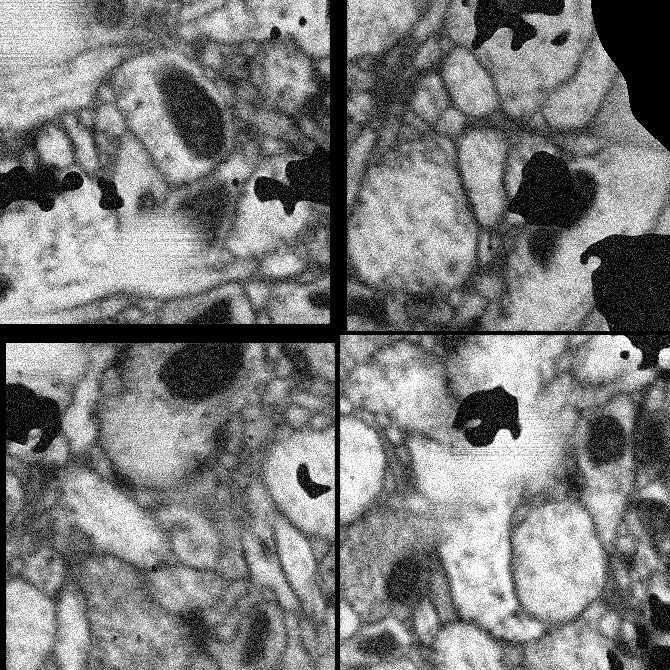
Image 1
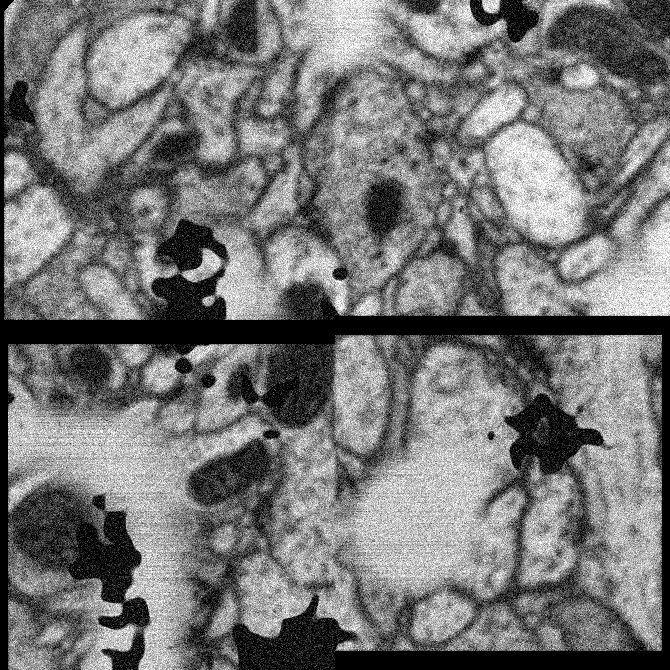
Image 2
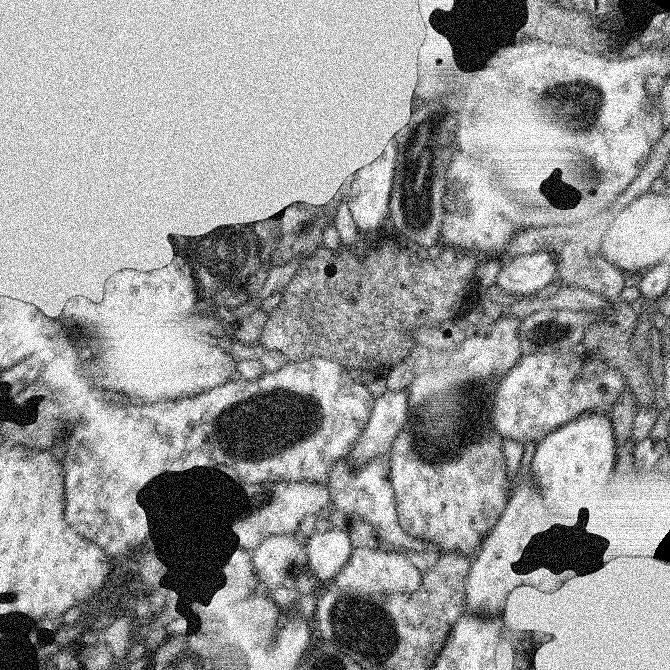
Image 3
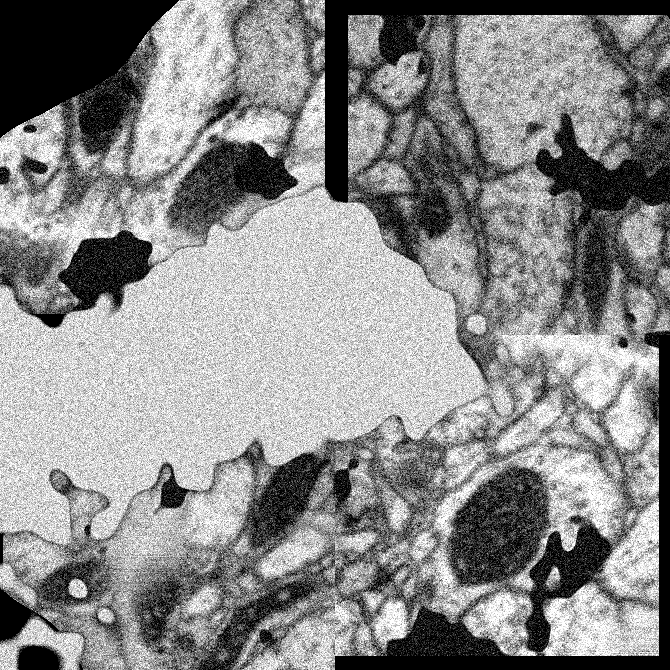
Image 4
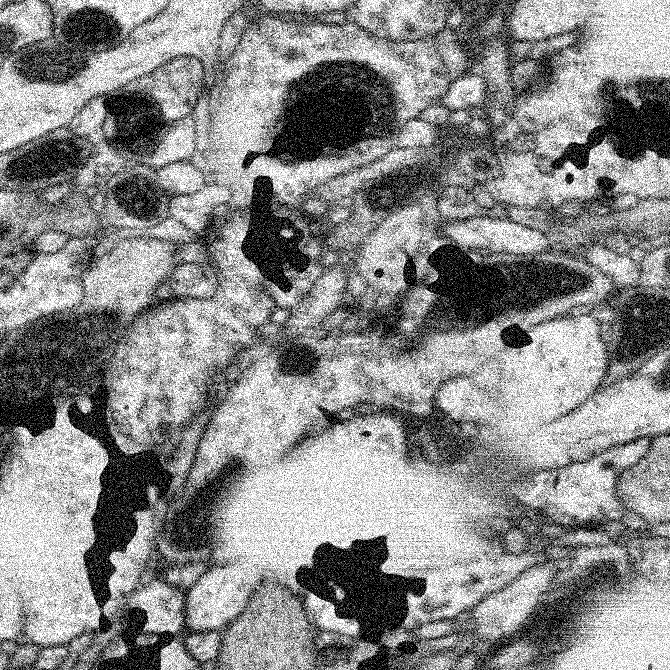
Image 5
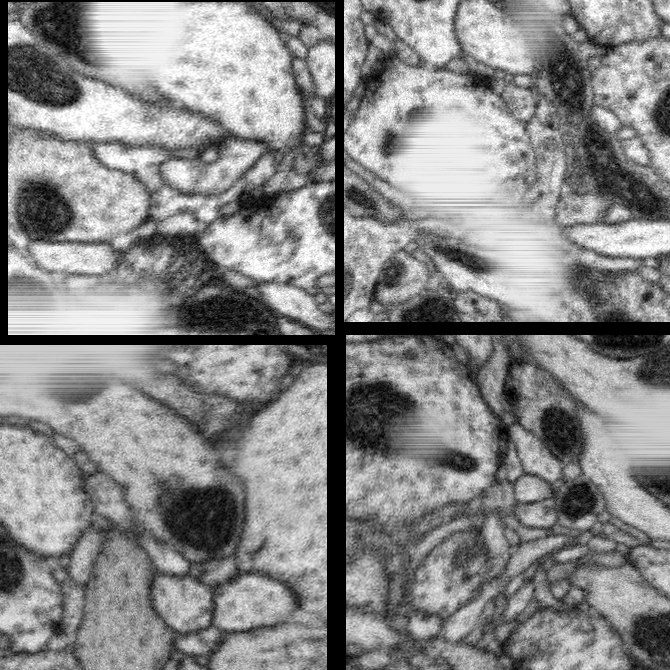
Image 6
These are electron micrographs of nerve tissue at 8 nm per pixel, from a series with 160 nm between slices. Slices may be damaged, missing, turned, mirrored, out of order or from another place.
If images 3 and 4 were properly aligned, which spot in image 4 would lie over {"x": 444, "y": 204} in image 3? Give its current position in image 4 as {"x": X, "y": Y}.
{"x": 307, "y": 617}

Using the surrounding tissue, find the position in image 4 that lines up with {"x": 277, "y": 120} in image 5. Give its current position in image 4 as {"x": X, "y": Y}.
{"x": 543, "y": 489}

